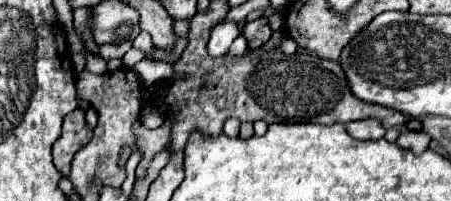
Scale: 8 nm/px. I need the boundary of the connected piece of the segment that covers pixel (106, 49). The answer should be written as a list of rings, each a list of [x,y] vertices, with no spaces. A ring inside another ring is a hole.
[[[127,41],[127,43],[121,43],[121,45],[105,43],[105,45],[99,47],[99,53],[101,53],[101,57],[103,57],[105,61],[109,61],[109,59],[115,59],[115,57],[123,57],[129,49],[131,49],[131,43],[129,43],[129,41]]]

